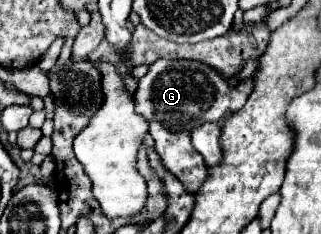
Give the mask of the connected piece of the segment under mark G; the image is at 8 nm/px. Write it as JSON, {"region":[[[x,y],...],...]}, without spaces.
{"region":[[[160,59],[156,63],[150,65],[150,71],[138,81],[138,89],[134,93],[134,101],[136,101],[136,113],[142,113],[142,117],[148,121],[150,125],[150,135],[154,139],[154,149],[158,151],[162,165],[178,177],[178,181],[190,191],[196,193],[204,181],[206,175],[206,163],[204,157],[200,157],[200,153],[192,147],[190,143],[190,131],[196,125],[202,125],[204,121],[220,121],[224,115],[240,111],[242,105],[246,103],[248,95],[252,91],[252,79],[238,83],[238,87],[230,89],[228,81],[212,67],[204,65],[204,63],[196,63],[196,61],[174,61],[174,59]]]}

